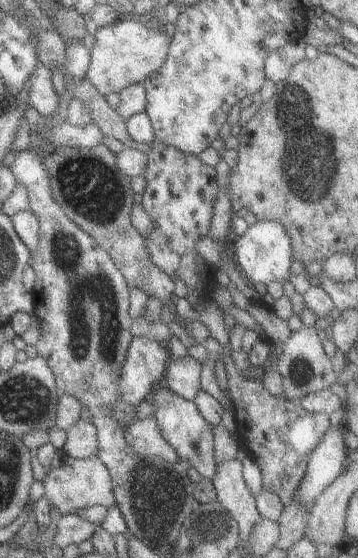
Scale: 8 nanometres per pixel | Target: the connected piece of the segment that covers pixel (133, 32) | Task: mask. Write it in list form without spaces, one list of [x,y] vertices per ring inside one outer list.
[[[121,17],[98,28],[93,35],[94,47],[89,51],[89,65],[83,79],[102,97],[117,95],[128,85],[141,83],[164,64],[169,38],[161,26],[147,18]]]

